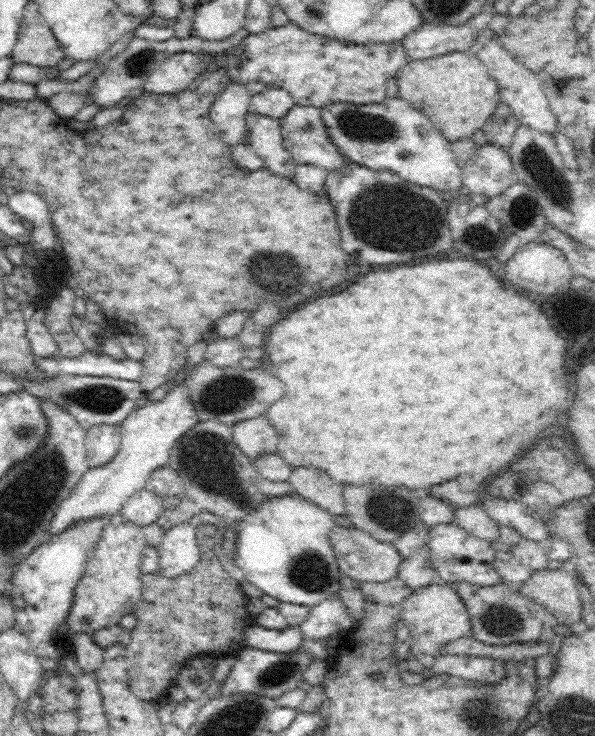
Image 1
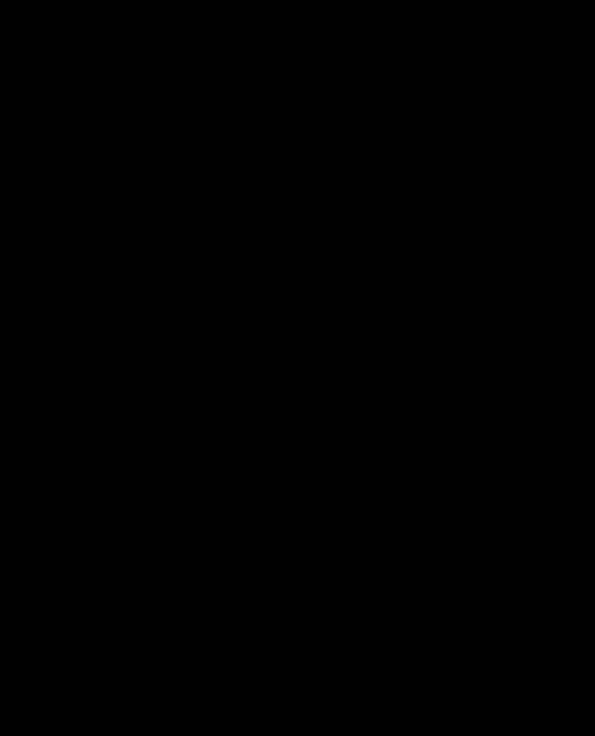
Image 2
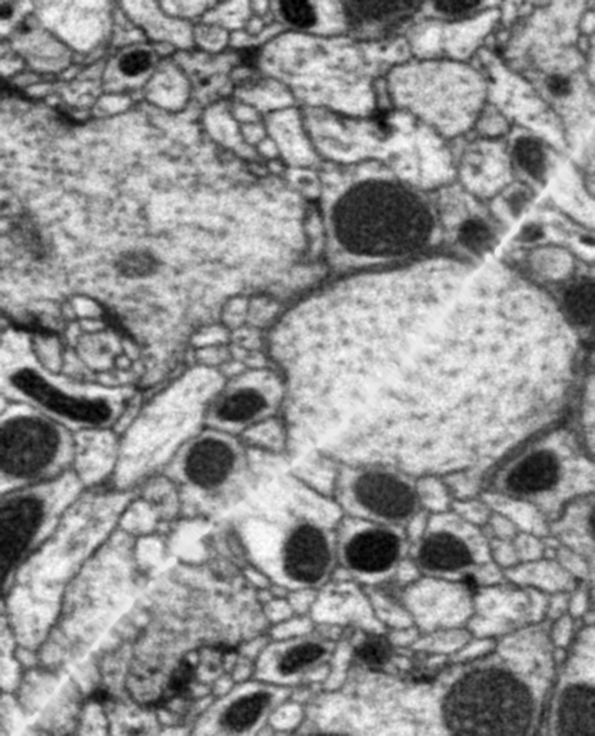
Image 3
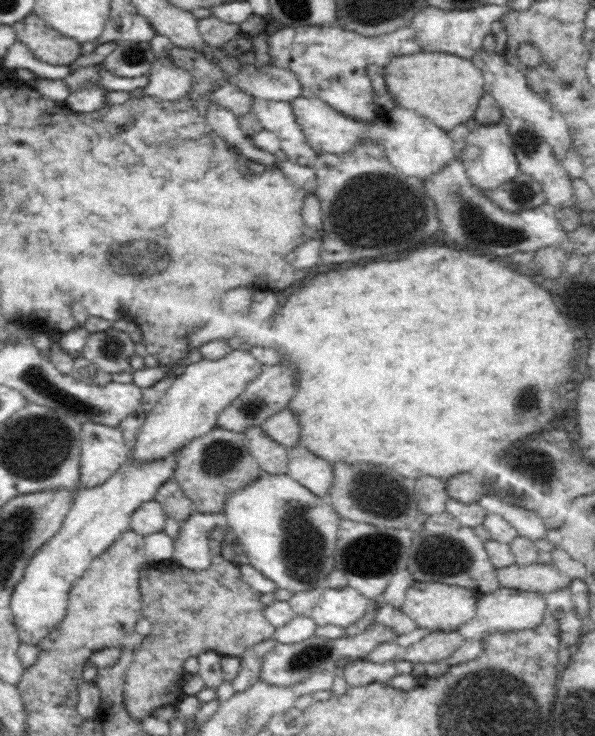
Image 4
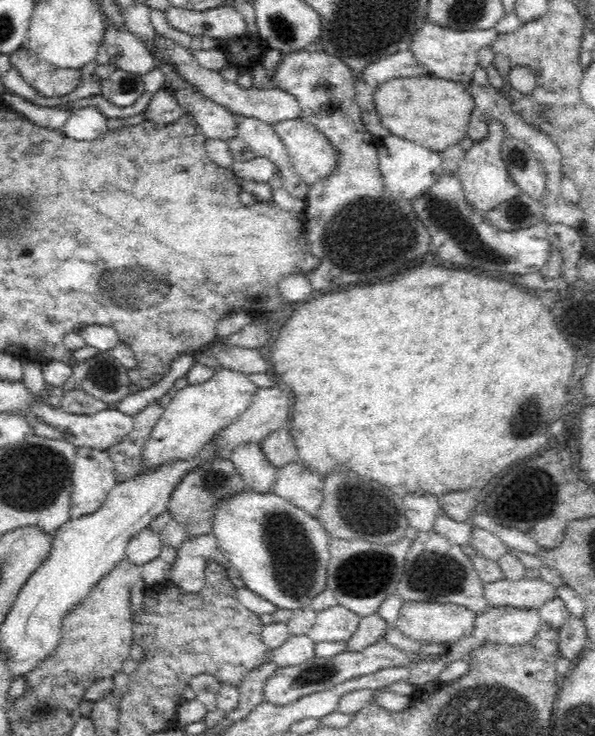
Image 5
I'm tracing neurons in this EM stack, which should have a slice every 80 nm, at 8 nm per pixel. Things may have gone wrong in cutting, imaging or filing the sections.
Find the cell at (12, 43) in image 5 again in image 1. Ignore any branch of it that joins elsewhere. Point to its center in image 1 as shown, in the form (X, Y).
(3, 4)

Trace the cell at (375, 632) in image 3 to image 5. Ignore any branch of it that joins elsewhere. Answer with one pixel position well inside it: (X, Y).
(337, 624)

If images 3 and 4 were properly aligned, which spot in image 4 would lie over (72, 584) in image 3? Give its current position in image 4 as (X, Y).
(80, 582)

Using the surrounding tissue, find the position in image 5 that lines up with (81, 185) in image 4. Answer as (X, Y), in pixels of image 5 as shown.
(76, 215)

